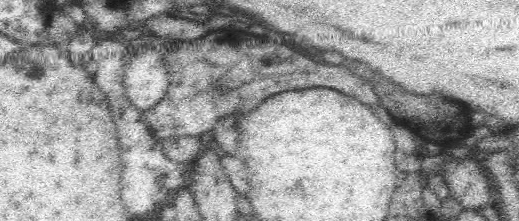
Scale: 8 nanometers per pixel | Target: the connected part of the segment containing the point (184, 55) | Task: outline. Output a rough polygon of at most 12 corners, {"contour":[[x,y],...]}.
{"contour":[[232,28],[172,41],[167,93],[143,111],[162,142],[208,138],[274,95],[372,85]]}

